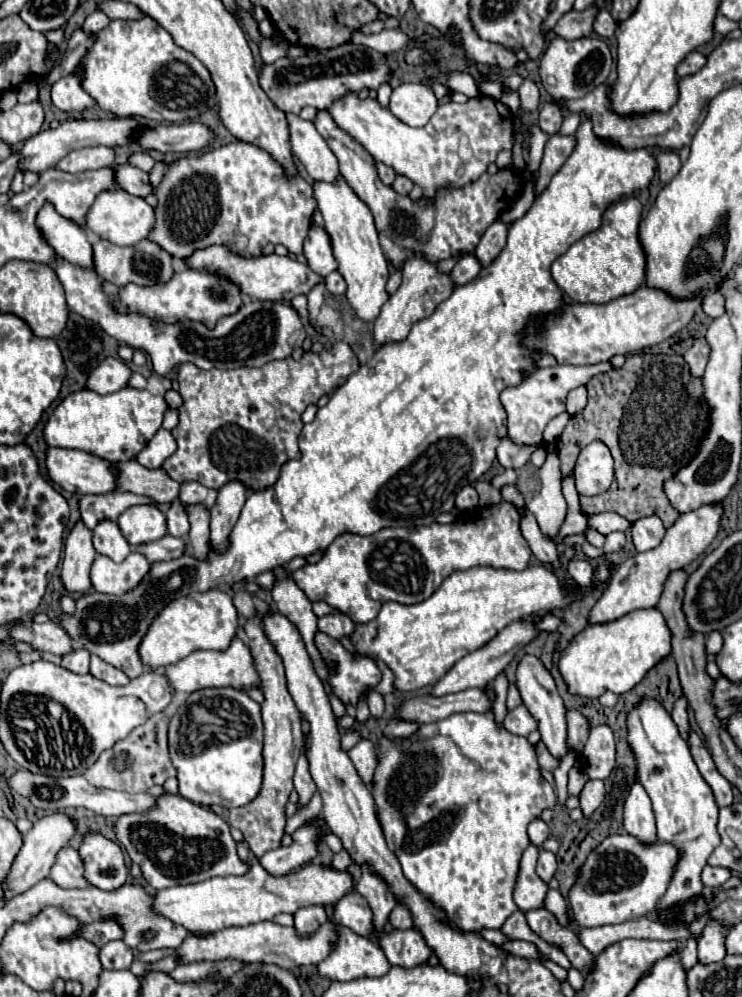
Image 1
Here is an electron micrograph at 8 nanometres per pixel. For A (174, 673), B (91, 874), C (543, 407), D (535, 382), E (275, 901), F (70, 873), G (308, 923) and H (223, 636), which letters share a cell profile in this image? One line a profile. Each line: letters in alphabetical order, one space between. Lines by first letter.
A
B
C D
E
F
G
H

